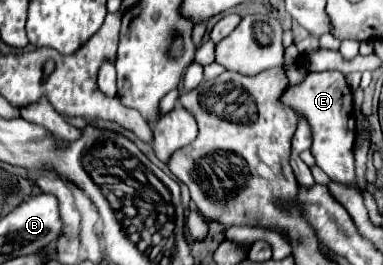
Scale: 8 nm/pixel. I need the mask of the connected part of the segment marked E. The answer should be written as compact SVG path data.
M309 71L305 79L297 85L289 85L281 103L293 109L297 115L305 117L313 131L311 153L317 165L331 177L331 181L339 181L343 185L351 185L355 181L355 113L353 113L353 91L345 81L341 71Z

